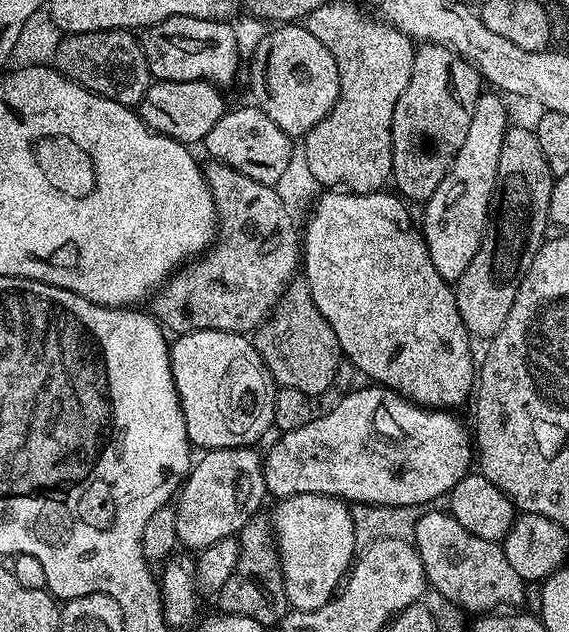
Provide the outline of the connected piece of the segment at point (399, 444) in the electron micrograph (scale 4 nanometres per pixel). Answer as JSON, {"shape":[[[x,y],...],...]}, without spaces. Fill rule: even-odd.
{"shape":[[[376,383],[366,384],[366,389],[357,389],[354,393],[349,393],[345,398],[338,400],[335,407],[330,408],[327,413],[314,416],[312,421],[303,423],[303,427],[295,427],[295,431],[287,431],[278,436],[278,441],[266,452],[263,457],[265,467],[265,492],[270,498],[284,499],[293,497],[296,493],[314,493],[315,495],[327,495],[328,497],[340,497],[346,503],[369,504],[369,505],[426,505],[428,501],[433,501],[436,497],[444,498],[450,489],[455,487],[461,479],[471,473],[469,464],[473,461],[473,449],[471,444],[471,433],[461,426],[461,421],[456,417],[456,412],[444,409],[430,409],[422,407],[402,397],[393,389],[386,389],[384,385]]]}

